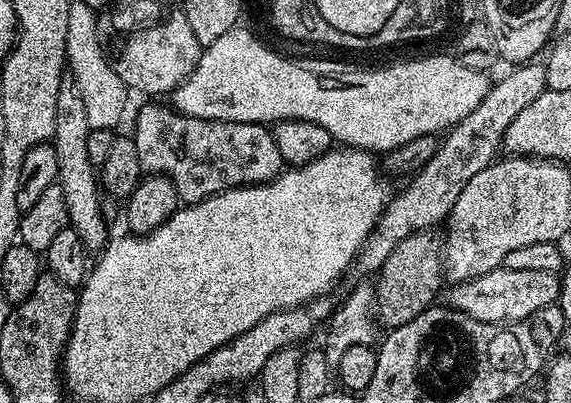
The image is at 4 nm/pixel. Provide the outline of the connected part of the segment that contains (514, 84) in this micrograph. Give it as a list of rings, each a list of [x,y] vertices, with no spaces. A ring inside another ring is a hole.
[[[524,63],[513,73],[508,73],[500,82],[493,84],[488,90],[486,99],[466,115],[457,125],[447,130],[446,136],[436,146],[436,154],[424,164],[411,178],[412,182],[402,193],[397,192],[388,202],[384,213],[378,219],[376,228],[368,236],[368,244],[360,251],[358,269],[369,275],[375,274],[386,263],[390,251],[415,233],[431,230],[432,225],[447,222],[448,214],[452,212],[454,203],[458,203],[458,195],[462,195],[462,187],[478,175],[487,165],[497,160],[504,144],[504,132],[514,123],[514,119],[546,88],[546,75],[543,64]]]

